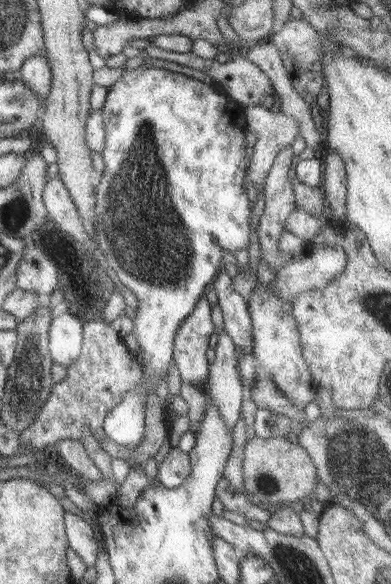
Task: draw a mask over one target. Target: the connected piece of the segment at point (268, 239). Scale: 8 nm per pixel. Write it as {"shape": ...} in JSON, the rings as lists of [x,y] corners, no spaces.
{"shape":[[[290,146],[282,147],[282,150],[276,155],[272,168],[268,171],[265,181],[265,206],[262,216],[260,216],[257,233],[259,236],[261,254],[264,256],[264,260],[268,262],[268,266],[270,266],[272,272],[276,272],[285,264],[283,258],[279,255],[281,251],[280,246],[283,245],[280,238],[285,230],[284,221],[290,216],[290,213],[294,209],[298,208],[298,205],[295,203],[295,194],[291,182],[289,182],[288,179],[290,163],[294,156],[295,154]]]}

